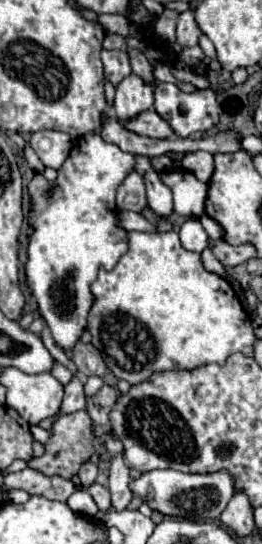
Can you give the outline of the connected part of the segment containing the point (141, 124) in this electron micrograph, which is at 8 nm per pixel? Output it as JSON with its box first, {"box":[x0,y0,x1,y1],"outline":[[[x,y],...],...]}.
{"box":[121,109,173,139],"outline":[[[149,109],[149,111],[143,111],[127,121],[121,121],[125,125],[125,129],[131,129],[133,133],[139,133],[139,135],[145,135],[145,137],[157,137],[157,139],[163,139],[163,137],[171,137],[173,131],[169,127],[167,121],[163,121],[155,109]]]}

